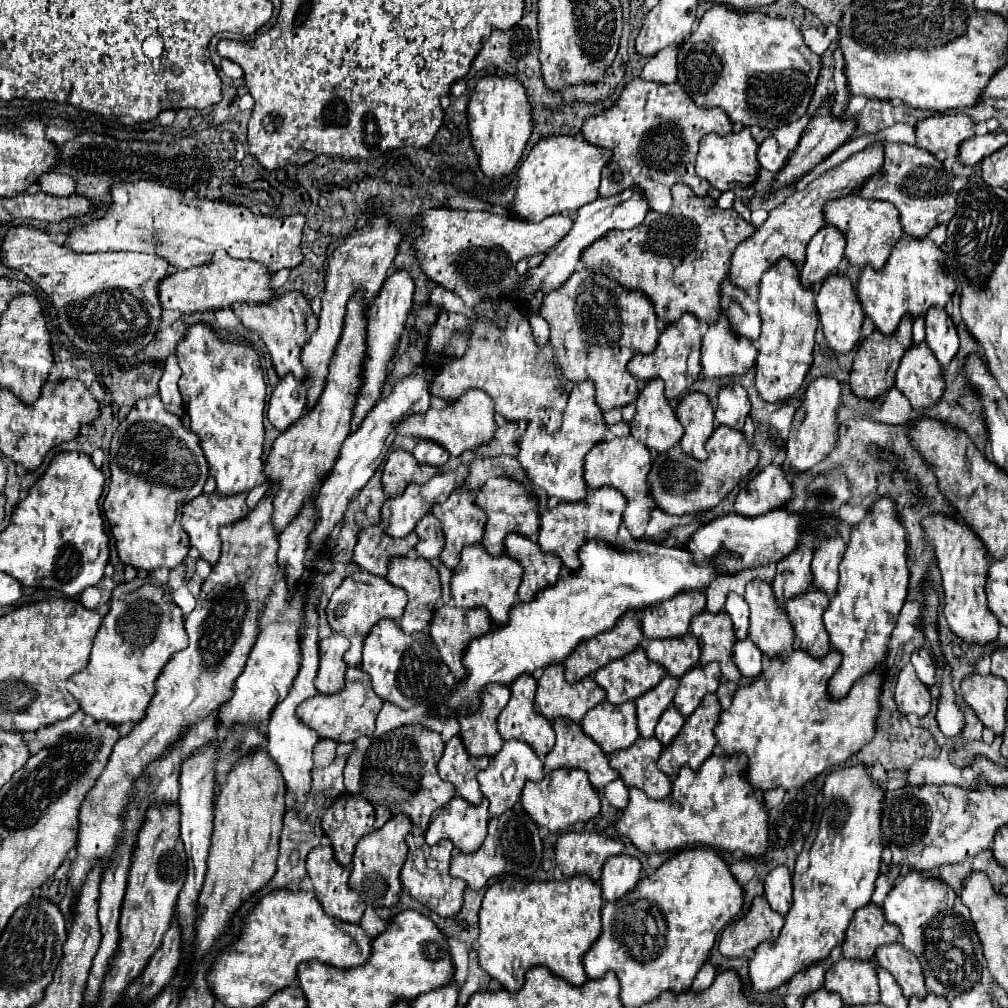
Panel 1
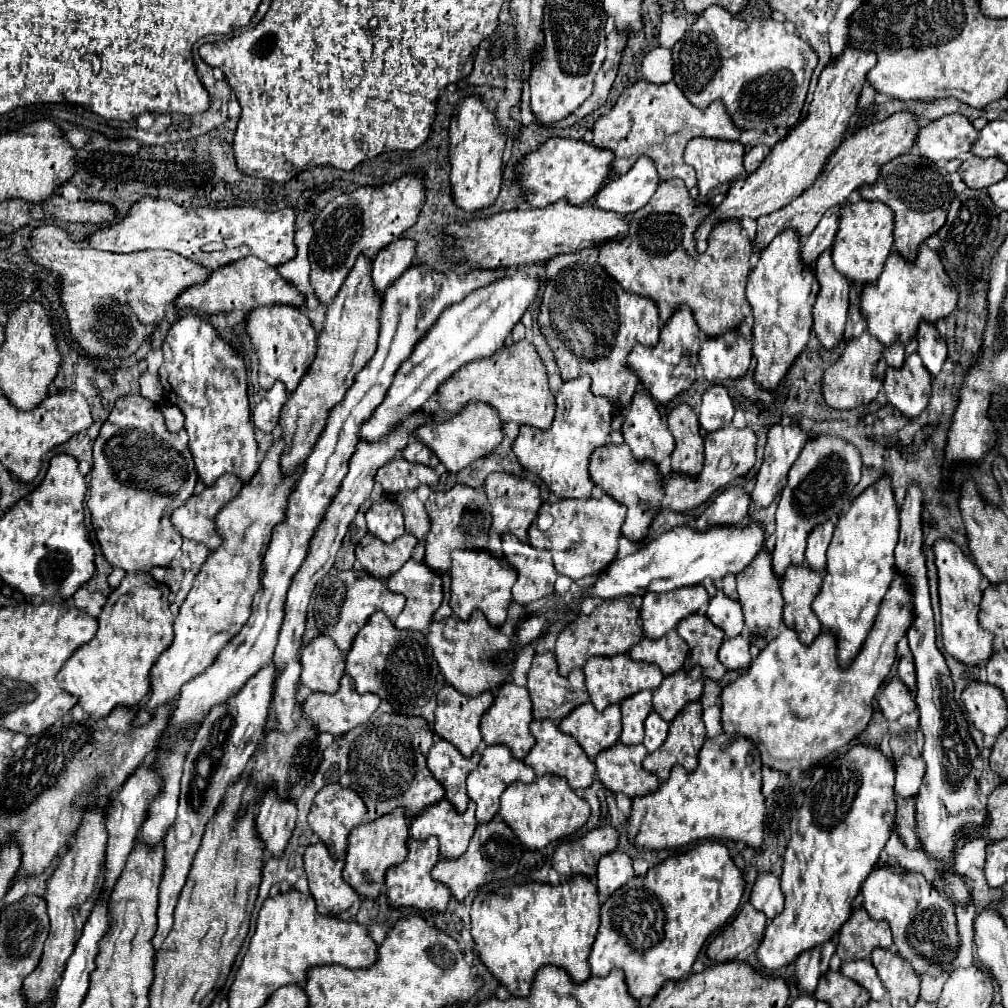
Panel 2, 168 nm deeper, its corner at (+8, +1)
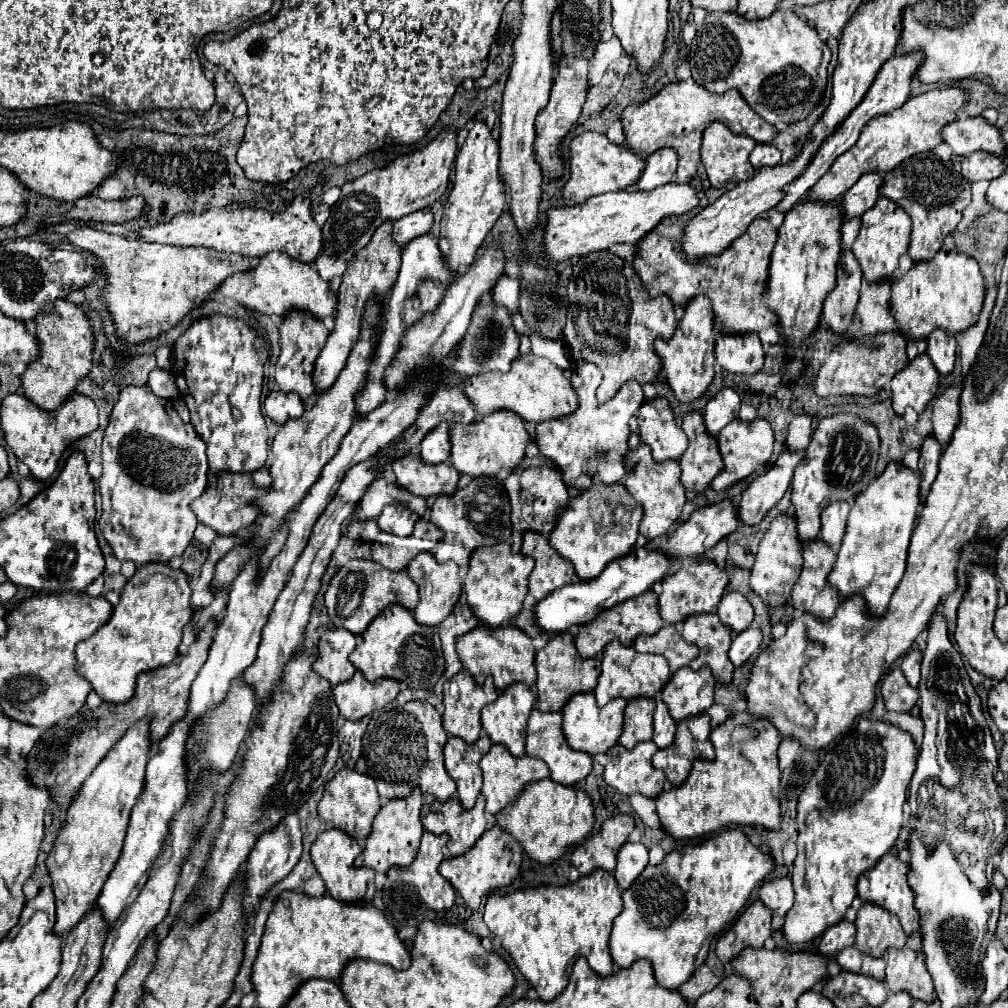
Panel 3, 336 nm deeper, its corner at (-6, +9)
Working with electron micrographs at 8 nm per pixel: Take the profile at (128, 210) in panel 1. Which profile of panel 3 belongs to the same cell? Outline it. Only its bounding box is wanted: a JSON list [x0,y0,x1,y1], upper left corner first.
[138,195,322,263]

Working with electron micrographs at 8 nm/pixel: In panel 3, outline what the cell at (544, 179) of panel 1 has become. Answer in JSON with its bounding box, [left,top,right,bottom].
[562,133,646,203]

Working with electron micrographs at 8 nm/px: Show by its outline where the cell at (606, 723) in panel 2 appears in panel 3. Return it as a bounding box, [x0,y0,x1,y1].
[562,693,626,755]

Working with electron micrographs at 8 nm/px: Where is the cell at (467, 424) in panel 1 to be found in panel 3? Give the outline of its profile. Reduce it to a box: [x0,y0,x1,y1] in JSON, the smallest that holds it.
[452,411,530,477]

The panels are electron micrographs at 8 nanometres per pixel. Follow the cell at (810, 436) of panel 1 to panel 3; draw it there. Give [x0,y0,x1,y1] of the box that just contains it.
[736,449,804,525]

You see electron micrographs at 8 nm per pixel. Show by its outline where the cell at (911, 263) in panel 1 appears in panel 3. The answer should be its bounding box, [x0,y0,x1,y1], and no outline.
[890,249,986,341]

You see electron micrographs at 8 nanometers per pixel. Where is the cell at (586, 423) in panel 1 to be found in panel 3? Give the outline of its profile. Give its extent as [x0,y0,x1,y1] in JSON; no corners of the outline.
[536,363,644,489]

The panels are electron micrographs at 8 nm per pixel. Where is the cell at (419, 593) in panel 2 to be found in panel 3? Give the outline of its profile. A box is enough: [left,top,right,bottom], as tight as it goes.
[406,553,462,625]

